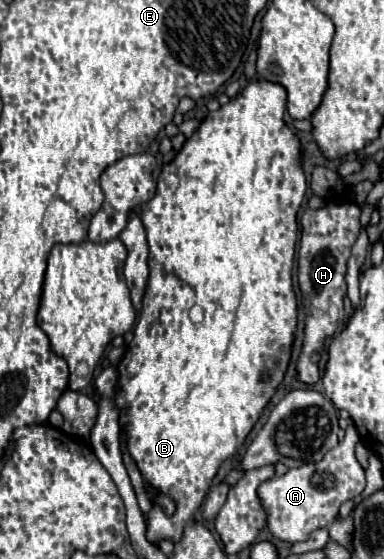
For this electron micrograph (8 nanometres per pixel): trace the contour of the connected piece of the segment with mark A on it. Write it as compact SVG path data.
M353 425L345 429L345 439L333 447L319 463L309 463L297 469L289 469L281 477L271 477L263 481L257 489L261 505L267 513L269 531L287 543L307 541L315 529L329 527L337 513L339 505L347 499L355 499L365 489L365 471L355 459L355 443L359 435Z

